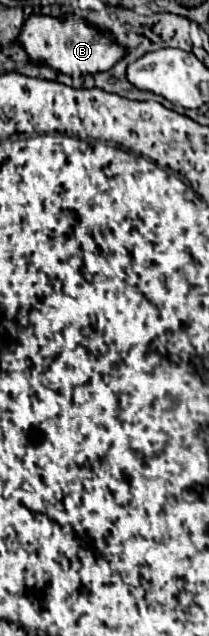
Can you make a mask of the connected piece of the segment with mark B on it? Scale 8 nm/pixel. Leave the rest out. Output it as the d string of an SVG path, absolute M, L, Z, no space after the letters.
M32 16L22 28L20 42L26 46L32 62L50 64L52 68L70 76L110 70L124 56L124 50L116 46L108 34L98 34L78 16L68 16L64 20L56 20L50 16Z

